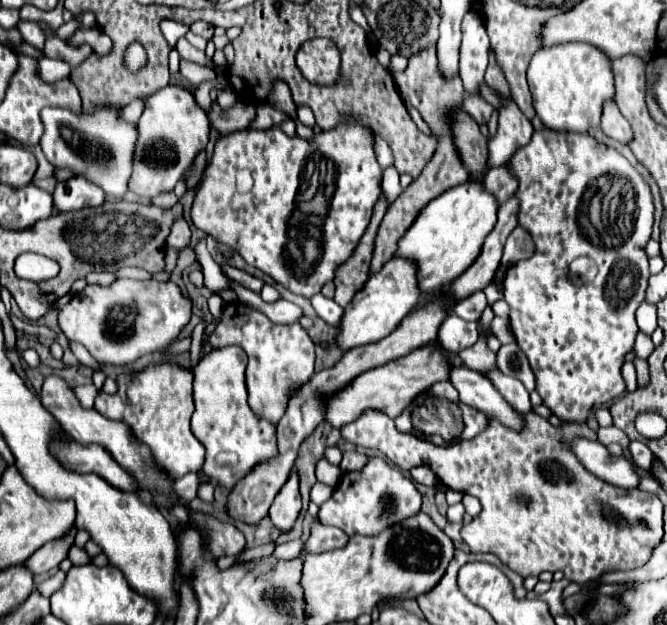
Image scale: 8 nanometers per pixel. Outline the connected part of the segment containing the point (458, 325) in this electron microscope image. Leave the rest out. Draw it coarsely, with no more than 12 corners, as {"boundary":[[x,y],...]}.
{"boundary":[[449,314],[437,340],[445,352],[459,354],[479,338],[477,322]]}

